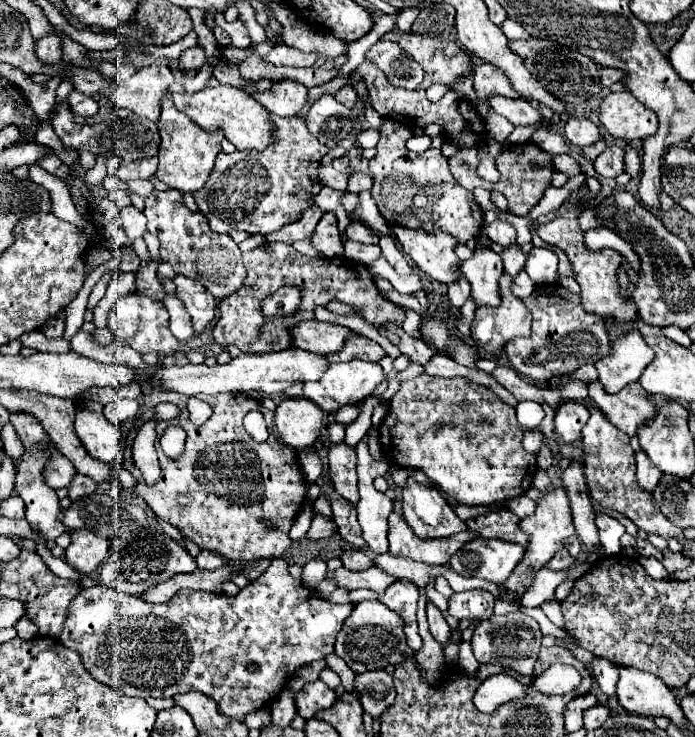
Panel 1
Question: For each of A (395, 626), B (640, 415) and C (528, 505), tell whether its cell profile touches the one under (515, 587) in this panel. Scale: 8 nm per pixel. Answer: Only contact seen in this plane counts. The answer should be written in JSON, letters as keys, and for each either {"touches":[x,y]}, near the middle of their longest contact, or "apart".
{"A":"apart","B":"apart","C":{"touches":[531,513]}}

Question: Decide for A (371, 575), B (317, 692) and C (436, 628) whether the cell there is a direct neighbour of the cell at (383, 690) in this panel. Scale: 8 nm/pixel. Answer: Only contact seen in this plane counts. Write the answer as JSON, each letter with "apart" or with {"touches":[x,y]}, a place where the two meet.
{"A":"apart","B":"apart","C":"apart"}

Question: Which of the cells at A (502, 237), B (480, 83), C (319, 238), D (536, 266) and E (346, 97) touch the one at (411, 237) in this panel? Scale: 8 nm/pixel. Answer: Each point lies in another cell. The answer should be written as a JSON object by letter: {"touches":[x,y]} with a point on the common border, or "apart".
{"A":"apart","B":"apart","C":"apart","D":"apart","E":"apart"}

